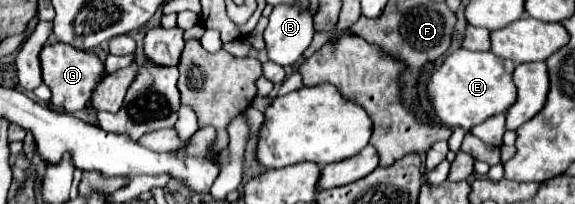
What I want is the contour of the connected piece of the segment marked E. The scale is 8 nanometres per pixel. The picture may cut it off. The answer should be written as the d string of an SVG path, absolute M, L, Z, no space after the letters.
M458 49L450 53L440 67L428 75L426 99L434 109L434 115L444 125L458 125L472 129L484 119L504 113L516 99L516 87L512 83L514 63L494 57L492 51L466 51Z

